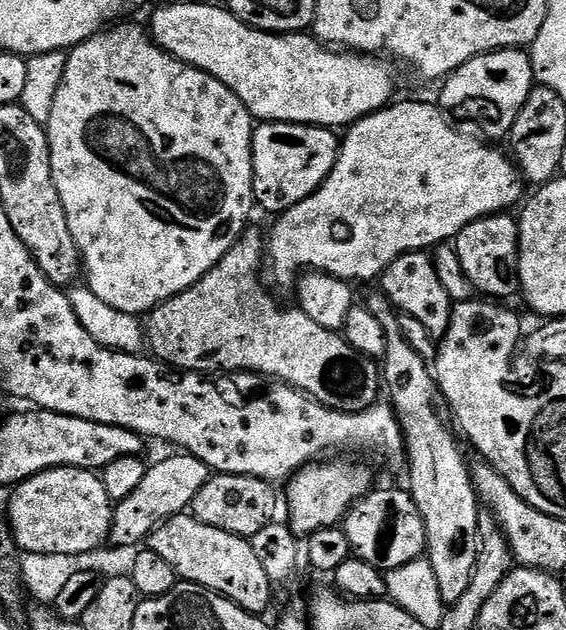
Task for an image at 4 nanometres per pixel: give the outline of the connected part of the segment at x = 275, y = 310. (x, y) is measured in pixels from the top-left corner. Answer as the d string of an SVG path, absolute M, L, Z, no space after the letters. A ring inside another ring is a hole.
M249 226L226 250L226 254L192 288L162 302L147 313L143 321L146 348L161 364L178 368L181 372L209 374L235 374L259 372L269 378L283 380L285 384L304 389L321 400L327 408L339 412L361 412L377 403L382 396L382 368L377 361L354 350L340 332L326 330L318 322L310 322L299 306L283 308L276 304L260 281L260 271L266 268L268 236L260 228Z

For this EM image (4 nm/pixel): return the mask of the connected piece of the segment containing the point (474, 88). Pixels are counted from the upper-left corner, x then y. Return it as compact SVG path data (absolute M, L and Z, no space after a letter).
M503 48L470 58L456 72L443 81L438 104L449 113L457 112L464 120L473 120L489 141L500 142L509 135L534 87L532 57L519 48Z

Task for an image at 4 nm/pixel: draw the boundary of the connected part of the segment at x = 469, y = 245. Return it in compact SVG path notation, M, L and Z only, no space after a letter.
M497 214L470 222L454 237L454 247L458 262L462 262L462 270L477 293L504 298L500 296L520 292L520 225L515 215Z

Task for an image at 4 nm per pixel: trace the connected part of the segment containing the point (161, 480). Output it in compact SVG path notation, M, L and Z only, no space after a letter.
M187 454L168 456L149 467L142 483L130 494L130 498L119 501L112 514L110 544L116 548L132 548L143 545L149 534L170 518L187 513L194 502L194 494L206 486L210 470L198 458Z

